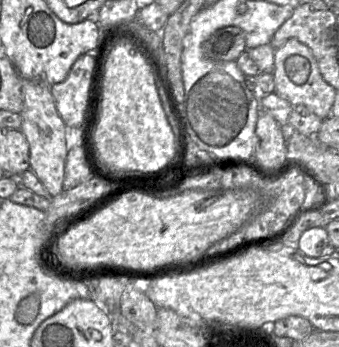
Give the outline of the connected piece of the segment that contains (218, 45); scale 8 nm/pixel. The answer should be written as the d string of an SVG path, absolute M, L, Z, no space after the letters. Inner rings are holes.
M236 26L216 30L203 44L203 54L212 61L236 61L245 50L245 32Z

